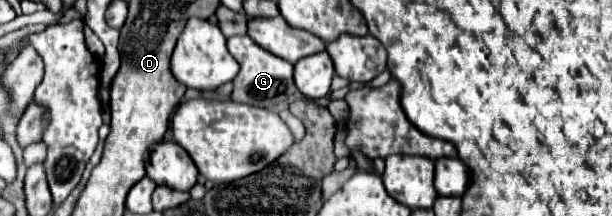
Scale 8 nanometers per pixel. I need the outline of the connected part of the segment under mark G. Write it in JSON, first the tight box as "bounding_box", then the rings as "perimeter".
{"bounding_box":[227,35,297,109],"perimeter":[[[249,35],[227,39],[227,49],[241,67],[239,75],[233,79],[233,91],[229,97],[231,101],[247,103],[247,105],[263,107],[263,109],[277,109],[277,107],[283,107],[291,99],[291,95],[297,91],[297,87],[293,83],[293,65],[289,61],[265,51],[257,43],[253,43],[253,39]]]}

